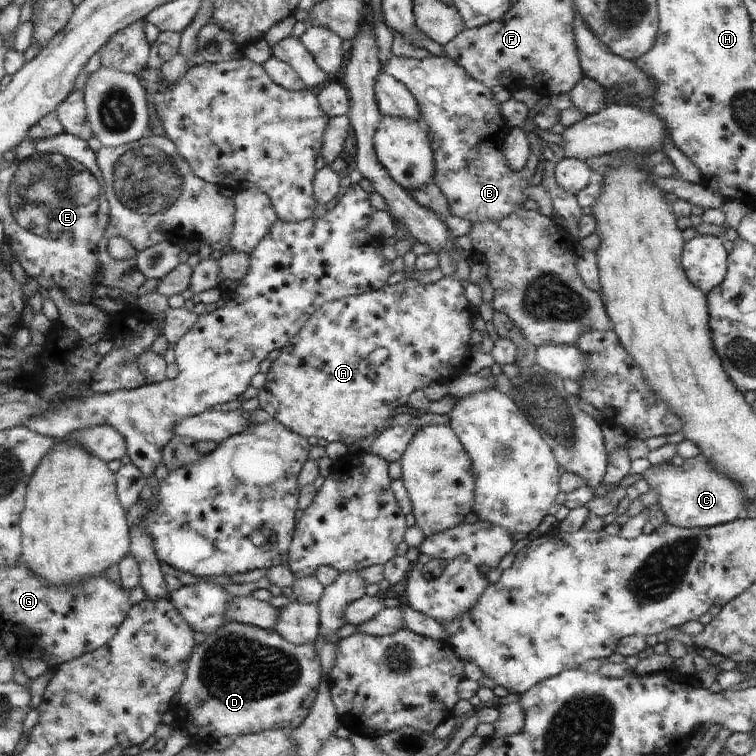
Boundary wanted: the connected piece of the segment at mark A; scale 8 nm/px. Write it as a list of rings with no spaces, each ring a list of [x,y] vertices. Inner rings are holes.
[[[455,276],[430,285],[407,278],[381,290],[324,304],[271,363],[266,388],[257,395],[259,408],[307,438],[316,436],[353,446],[364,438],[379,436],[401,414],[399,406],[408,405],[409,394],[427,388],[439,376],[451,376],[451,370],[461,366],[465,354],[471,354],[471,332],[478,338],[478,318],[476,312],[471,312],[462,284]],[[379,348],[387,348],[389,356],[379,366],[371,366],[369,356]]]

